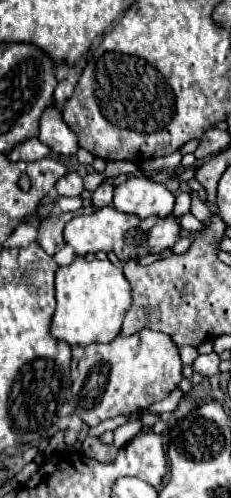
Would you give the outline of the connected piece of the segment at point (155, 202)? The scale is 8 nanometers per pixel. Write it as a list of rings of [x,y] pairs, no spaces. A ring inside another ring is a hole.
[[[131,177],[115,187],[113,205],[117,211],[147,219],[151,215],[167,219],[173,213],[175,195],[163,185],[147,177]]]

